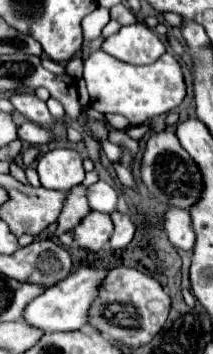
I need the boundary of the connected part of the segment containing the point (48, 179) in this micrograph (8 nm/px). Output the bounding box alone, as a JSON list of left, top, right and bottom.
[37,148,85,192]

